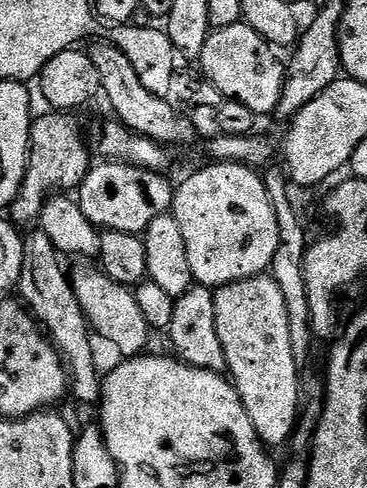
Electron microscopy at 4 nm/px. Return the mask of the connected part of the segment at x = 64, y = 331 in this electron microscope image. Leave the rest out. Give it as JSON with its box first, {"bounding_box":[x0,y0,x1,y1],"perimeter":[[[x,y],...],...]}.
{"bounding_box":[17,230,101,404],"perimeter":[[[31,230],[23,235],[23,264],[17,288],[18,298],[59,352],[63,369],[67,372],[70,394],[75,394],[83,403],[98,404],[101,399],[101,371],[99,375],[95,368],[95,347],[91,344],[93,332],[81,309],[81,301],[77,301],[77,293],[68,272],[63,272],[63,267],[59,264],[59,251],[51,244],[44,231]]]}

